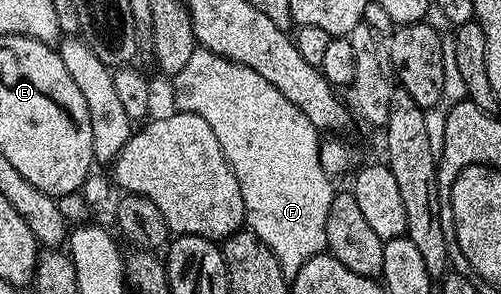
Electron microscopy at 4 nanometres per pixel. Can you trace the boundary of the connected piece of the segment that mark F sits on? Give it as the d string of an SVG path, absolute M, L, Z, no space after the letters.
M199 47L192 54L192 58L188 58L188 63L184 65L184 70L180 70L180 74L172 77L172 84L174 84L173 107L180 112L200 114L200 118L204 118L204 122L208 122L208 126L212 126L212 134L216 134L216 142L220 142L220 150L224 150L224 158L229 162L230 168L236 174L236 182L240 182L240 194L244 198L246 224L249 231L256 233L258 239L264 242L264 246L268 246L272 250L272 254L276 254L285 276L288 278L294 277L304 266L304 262L308 262L313 256L321 256L327 251L326 223L328 222L328 206L332 206L332 198L336 188L335 185L330 185L330 182L332 182L331 177L326 174L320 162L319 129L314 128L312 122L308 122L308 118L304 118L304 114L300 114L300 110L296 110L296 106L292 106L292 102L288 102L288 98L284 98L284 94L280 94L280 90L276 90L276 86L272 86L272 82L268 82L268 78L260 78L260 74L256 74L256 70L252 70L243 64L237 64L220 54L210 52L204 47Z

